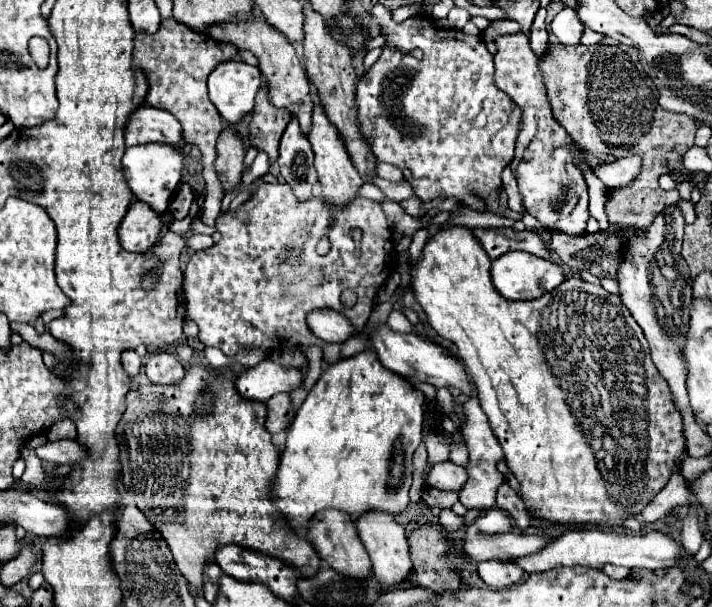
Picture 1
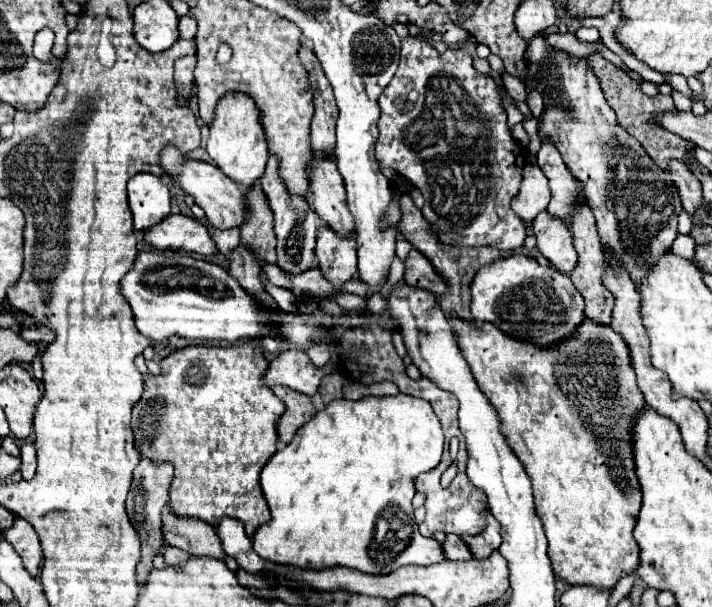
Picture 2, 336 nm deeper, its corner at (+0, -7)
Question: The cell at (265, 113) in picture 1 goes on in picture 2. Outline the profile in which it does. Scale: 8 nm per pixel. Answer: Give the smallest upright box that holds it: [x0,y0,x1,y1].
[241,184,275,264]

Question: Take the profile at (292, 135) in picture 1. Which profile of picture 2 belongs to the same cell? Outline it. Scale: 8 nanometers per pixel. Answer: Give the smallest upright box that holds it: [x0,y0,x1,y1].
[259,156,319,274]

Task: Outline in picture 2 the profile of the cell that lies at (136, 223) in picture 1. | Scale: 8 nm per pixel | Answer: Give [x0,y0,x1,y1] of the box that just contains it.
[145,214,217,256]

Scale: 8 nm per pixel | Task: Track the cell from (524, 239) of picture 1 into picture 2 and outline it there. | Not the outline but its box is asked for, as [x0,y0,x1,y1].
[403,248,447,296]

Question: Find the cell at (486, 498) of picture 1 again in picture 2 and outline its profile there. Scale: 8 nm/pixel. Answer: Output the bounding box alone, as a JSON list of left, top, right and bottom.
[441,534,473,560]

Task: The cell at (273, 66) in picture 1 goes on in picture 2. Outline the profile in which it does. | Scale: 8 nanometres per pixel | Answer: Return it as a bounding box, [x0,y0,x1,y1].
[311,156,355,234]

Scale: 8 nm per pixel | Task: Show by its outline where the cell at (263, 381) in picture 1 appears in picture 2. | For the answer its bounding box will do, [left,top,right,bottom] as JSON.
[263,348,337,396]

